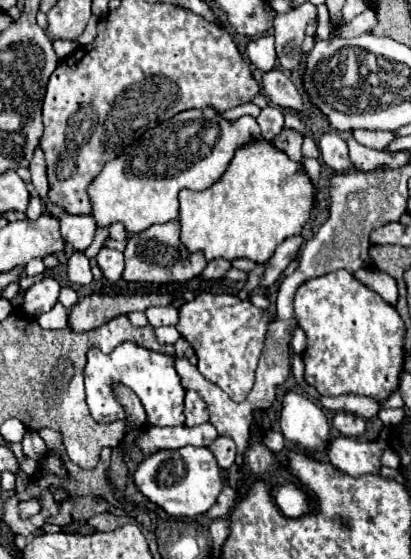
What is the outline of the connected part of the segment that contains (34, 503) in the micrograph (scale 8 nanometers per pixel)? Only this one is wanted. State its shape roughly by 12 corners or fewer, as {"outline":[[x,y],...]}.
{"outline":[[38,497],[18,503],[22,519],[40,513],[42,501]]}

